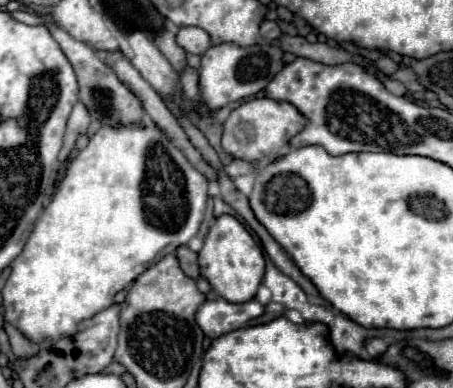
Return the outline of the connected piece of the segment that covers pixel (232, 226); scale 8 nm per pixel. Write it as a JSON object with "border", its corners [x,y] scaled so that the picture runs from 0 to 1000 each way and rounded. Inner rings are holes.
{"border":[[[486,554],[464,585],[450,637],[442,642],[442,698],[446,714],[464,724],[468,745],[486,755],[508,781],[543,781],[561,771],[570,735],[583,714],[583,652],[543,585],[512,554]]]}

